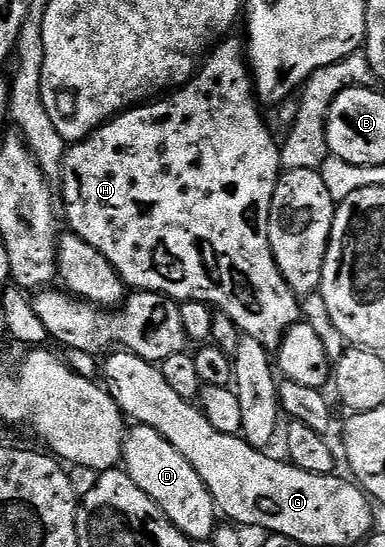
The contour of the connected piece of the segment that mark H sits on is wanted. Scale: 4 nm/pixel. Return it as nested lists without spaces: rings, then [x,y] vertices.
[[[226,38],[216,45],[205,57],[197,75],[189,83],[181,85],[164,98],[157,98],[152,102],[117,113],[112,120],[92,132],[85,140],[76,141],[65,153],[59,184],[62,194],[65,195],[65,216],[73,227],[70,228],[72,235],[83,238],[87,246],[95,246],[95,250],[99,250],[99,254],[103,254],[103,258],[111,262],[111,266],[120,274],[121,281],[126,286],[143,292],[157,292],[178,302],[197,301],[208,304],[218,312],[225,312],[241,334],[259,342],[273,354],[280,348],[287,330],[302,319],[303,308],[297,295],[287,286],[273,257],[269,241],[271,202],[275,198],[277,183],[280,182],[283,171],[281,144],[273,137],[272,130],[265,125],[265,120],[261,117],[263,108],[253,86],[251,69],[247,63],[246,45],[233,39]]]

